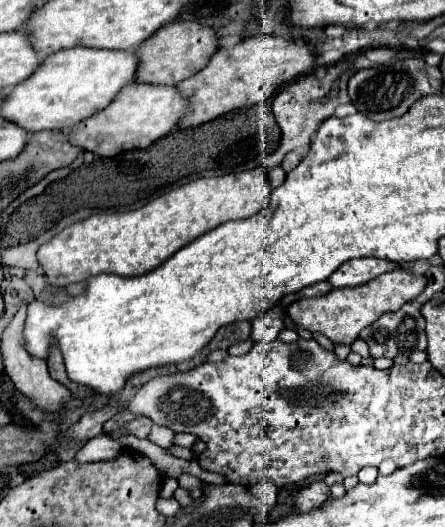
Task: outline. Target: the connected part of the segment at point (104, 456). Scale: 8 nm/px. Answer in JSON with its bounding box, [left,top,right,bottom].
[74,435,122,463]

